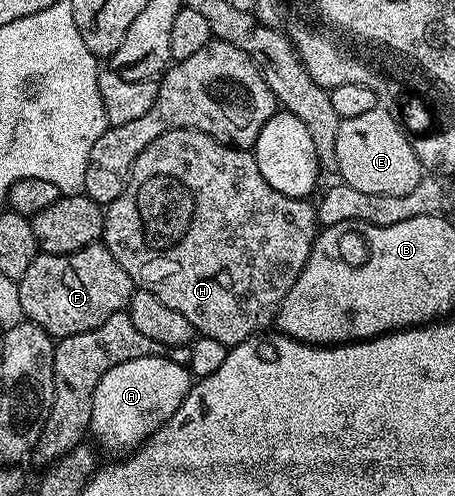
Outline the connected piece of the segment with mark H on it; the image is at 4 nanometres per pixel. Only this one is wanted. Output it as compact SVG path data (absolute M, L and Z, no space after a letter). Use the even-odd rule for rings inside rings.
M168 129L157 139L153 139L153 143L149 143L145 147L145 151L141 151L141 155L137 155L137 159L131 165L131 172L127 174L127 180L123 182L121 195L117 195L117 199L113 199L113 203L109 203L105 207L101 241L107 246L113 259L117 259L117 263L121 263L121 267L125 267L125 271L138 288L147 289L153 295L157 295L157 299L161 299L161 303L165 303L165 307L181 311L181 315L185 315L185 319L189 319L189 323L193 323L196 334L209 339L217 339L217 343L230 347L256 336L270 326L267 325L270 321L272 324L276 320L279 305L285 299L289 287L293 287L293 283L297 283L297 275L301 275L301 271L309 259L311 244L315 241L316 236L316 206L310 200L302 197L290 197L281 195L281 191L273 191L273 187L269 187L269 183L265 183L265 179L257 167L254 152L236 149L233 145L225 145L210 137L208 133L202 133L200 129Z

